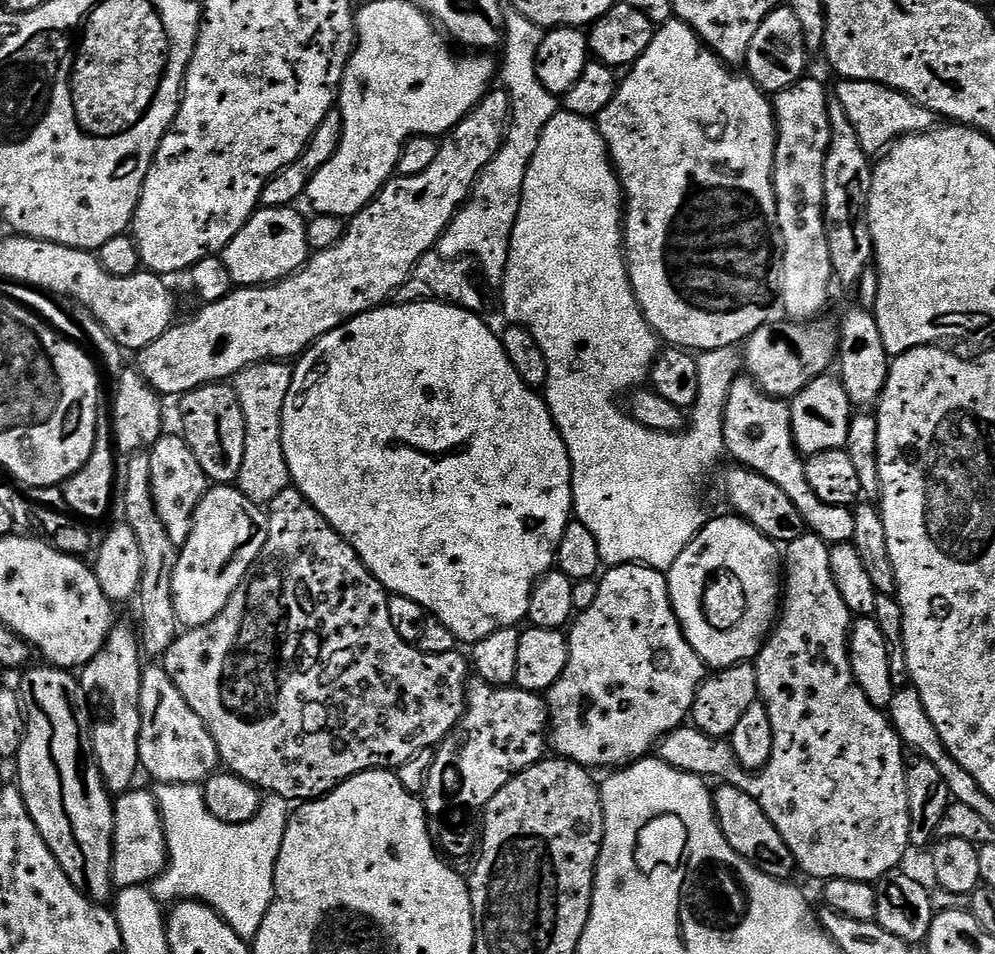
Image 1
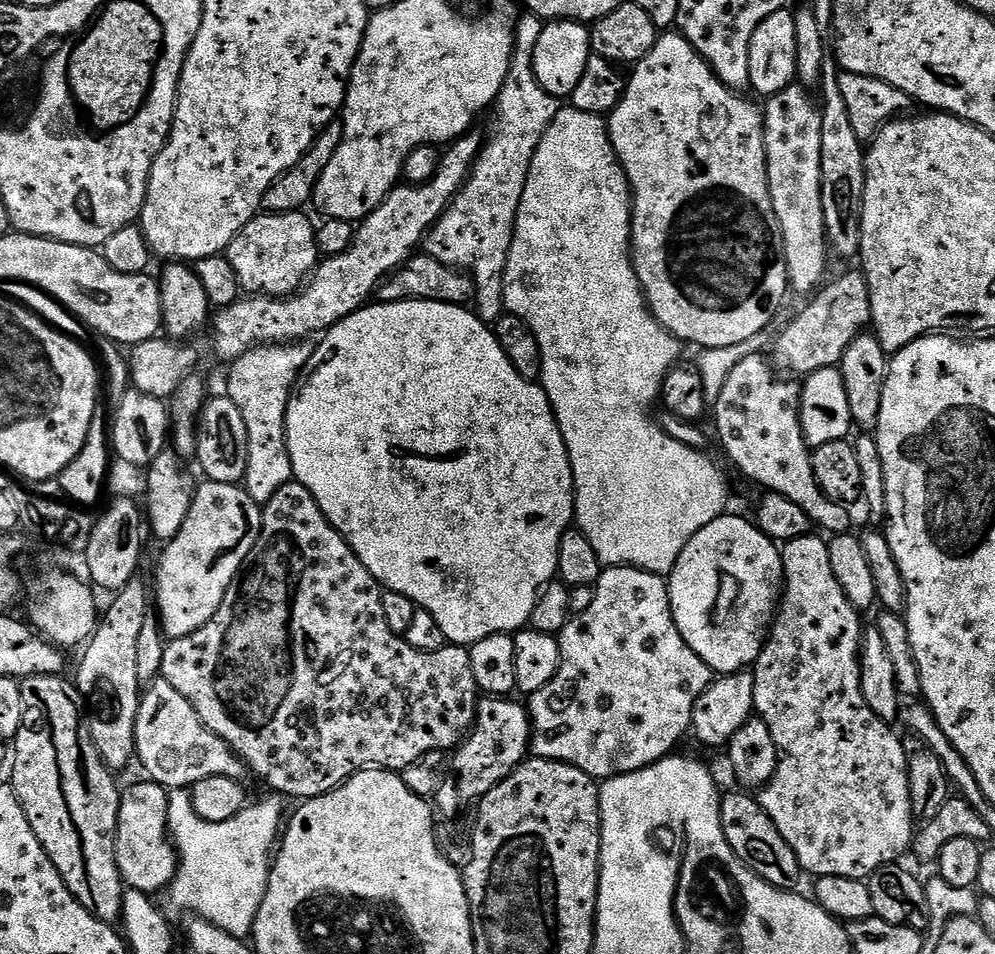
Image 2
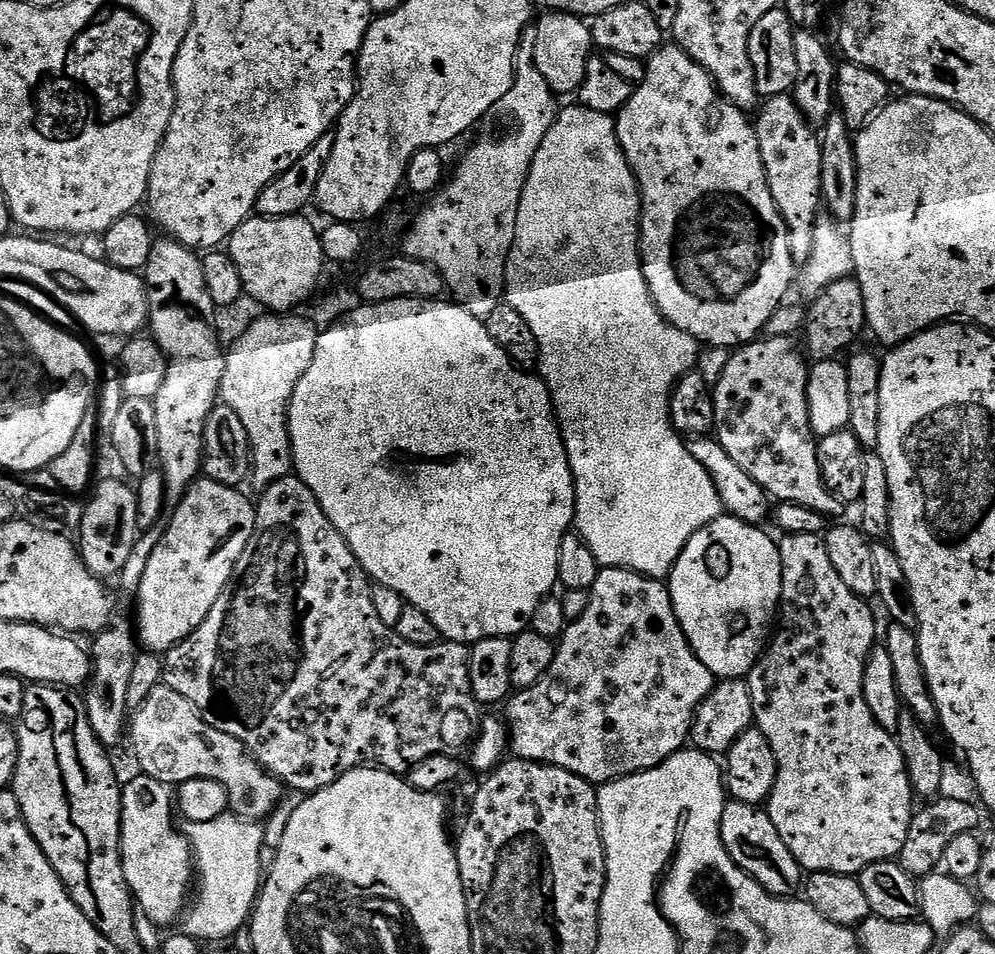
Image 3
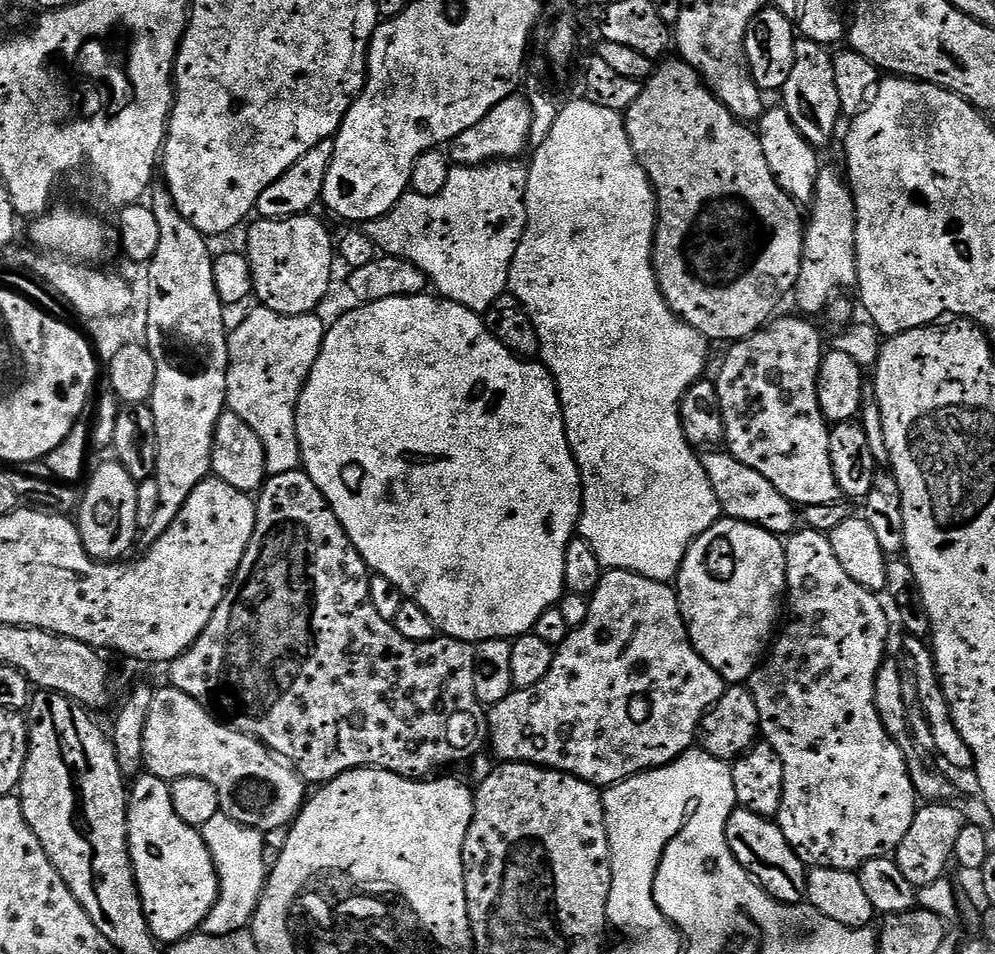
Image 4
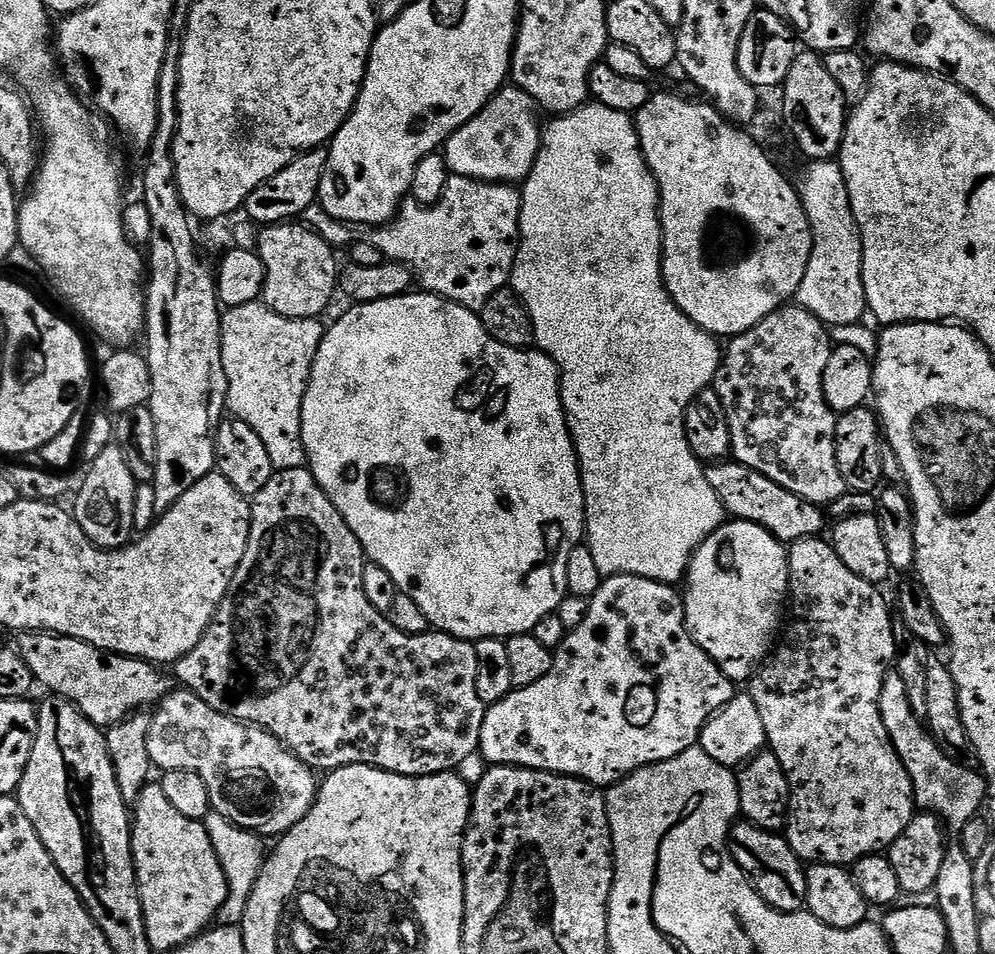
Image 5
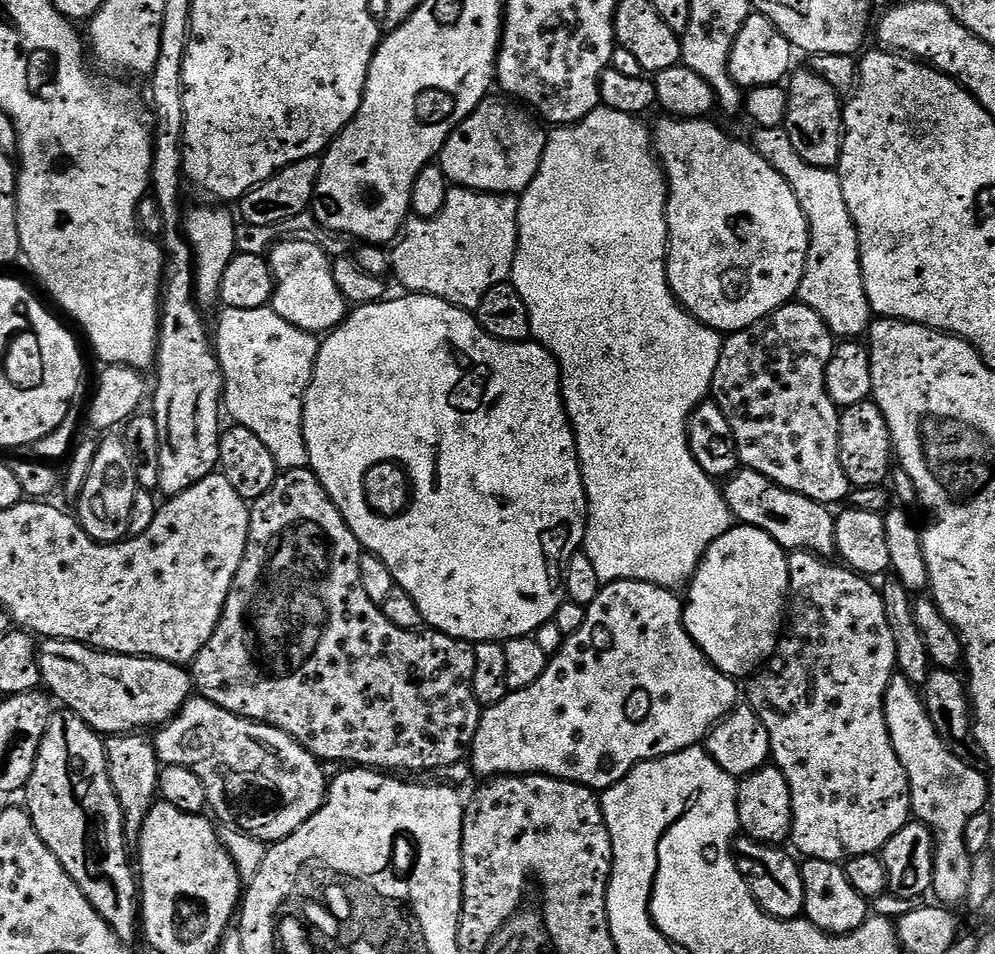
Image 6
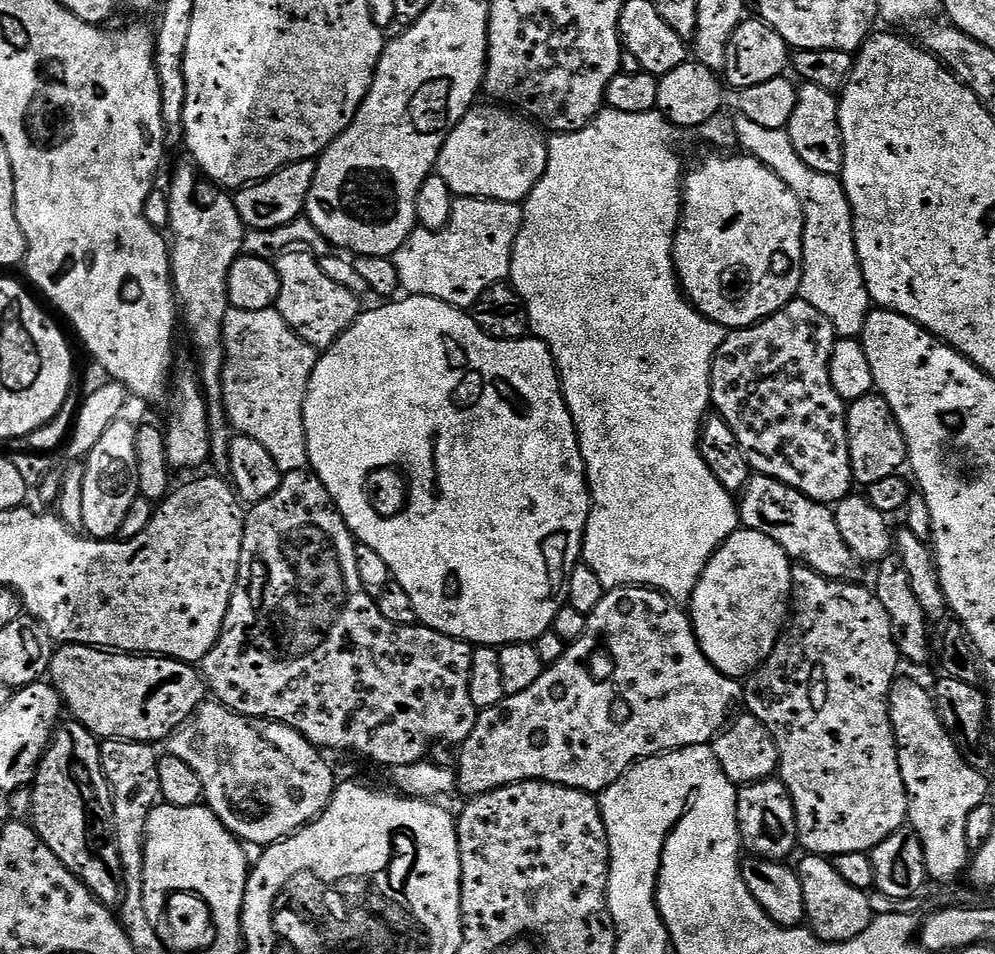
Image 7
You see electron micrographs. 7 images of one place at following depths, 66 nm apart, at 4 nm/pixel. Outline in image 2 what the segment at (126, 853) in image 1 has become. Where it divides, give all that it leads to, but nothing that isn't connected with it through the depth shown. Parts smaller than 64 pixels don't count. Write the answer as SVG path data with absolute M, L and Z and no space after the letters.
M147 778L141 779L141 784L132 784L123 789L118 810L118 826L116 827L116 861L118 870L125 885L134 892L160 894L169 887L175 878L177 868L177 851L170 839L167 824L167 804L169 789L163 788Z

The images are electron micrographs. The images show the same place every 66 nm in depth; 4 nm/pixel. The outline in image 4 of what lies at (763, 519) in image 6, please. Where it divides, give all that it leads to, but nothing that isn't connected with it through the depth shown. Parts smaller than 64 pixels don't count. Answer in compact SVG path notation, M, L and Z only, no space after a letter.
M727 450L705 451L700 456L700 465L702 470L706 470L706 478L710 478L710 486L714 486L714 494L720 503L721 513L727 519L741 520L765 528L781 538L797 531L797 505L786 499L766 478L762 478L758 470L750 470L750 466L735 460L732 453Z

